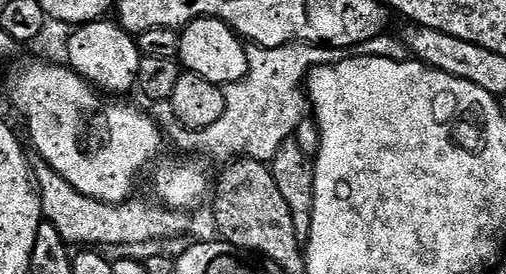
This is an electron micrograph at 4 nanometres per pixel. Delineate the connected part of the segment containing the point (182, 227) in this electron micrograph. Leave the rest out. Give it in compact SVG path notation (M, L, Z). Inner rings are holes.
M33 155L30 171L34 187L40 197L43 219L62 234L72 246L107 246L120 243L151 242L155 239L170 239L185 235L189 230L188 220L183 211L155 206L151 208L144 200L129 198L123 204L104 204L92 196L83 196L66 178L59 176L41 156Z

